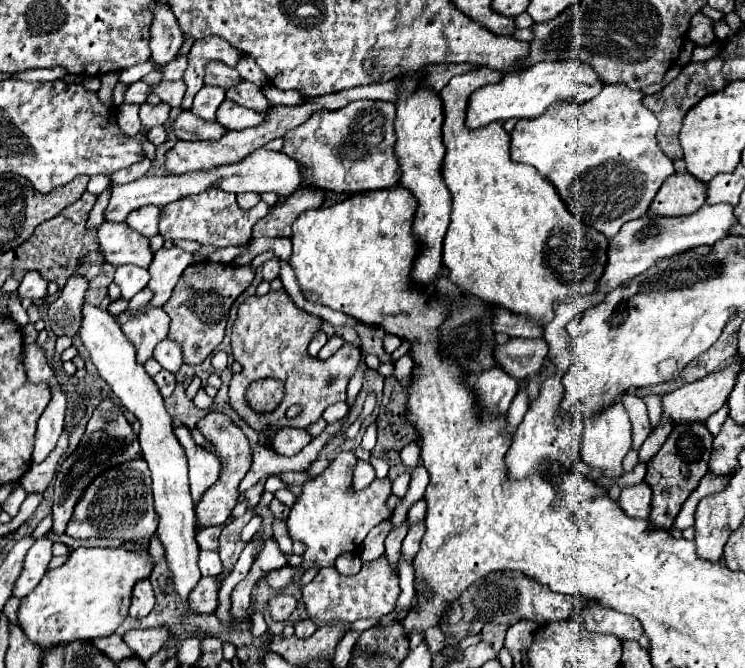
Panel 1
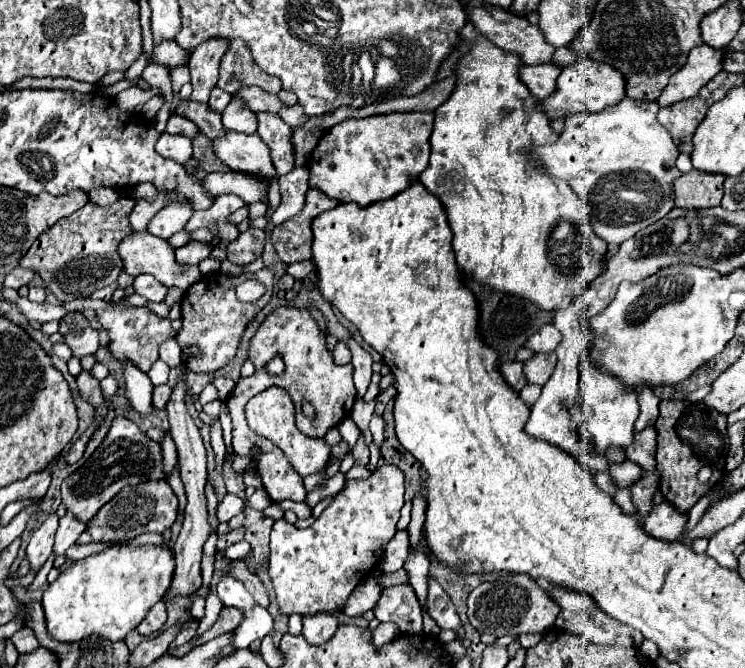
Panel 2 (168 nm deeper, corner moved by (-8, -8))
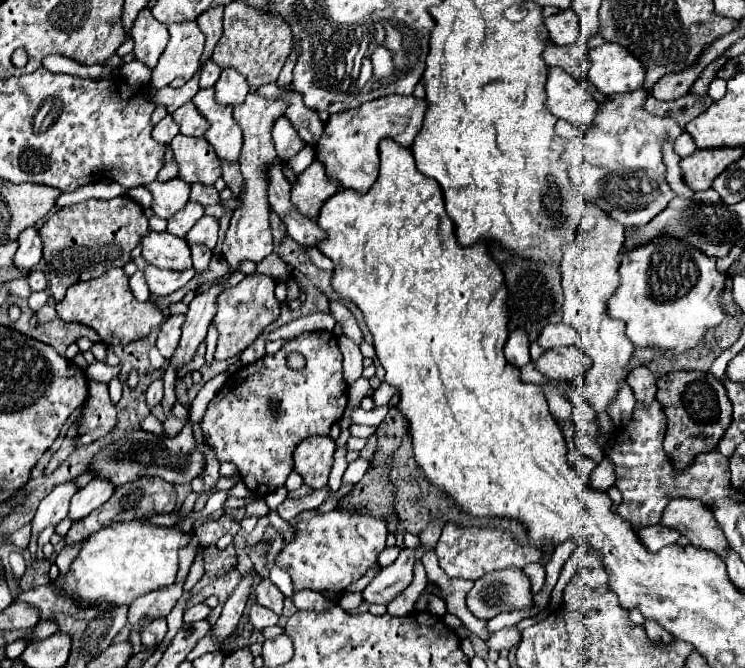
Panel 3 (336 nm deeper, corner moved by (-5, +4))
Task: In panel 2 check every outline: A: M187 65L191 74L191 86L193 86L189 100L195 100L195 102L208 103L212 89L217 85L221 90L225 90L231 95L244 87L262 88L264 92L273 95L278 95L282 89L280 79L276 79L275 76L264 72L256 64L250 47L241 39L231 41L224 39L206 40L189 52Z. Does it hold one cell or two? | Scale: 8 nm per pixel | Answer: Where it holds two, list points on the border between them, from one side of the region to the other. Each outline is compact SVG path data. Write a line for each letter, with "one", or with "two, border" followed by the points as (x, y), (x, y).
A: two, border (229, 41), (227, 50), (219, 63), (217, 84)

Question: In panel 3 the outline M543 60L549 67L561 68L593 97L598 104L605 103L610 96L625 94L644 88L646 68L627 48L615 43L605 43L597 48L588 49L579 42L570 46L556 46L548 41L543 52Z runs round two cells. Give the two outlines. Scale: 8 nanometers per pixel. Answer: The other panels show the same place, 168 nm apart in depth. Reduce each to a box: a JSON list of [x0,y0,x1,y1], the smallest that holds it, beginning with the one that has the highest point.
[[543,41,610,104],[587,43,646,97]]

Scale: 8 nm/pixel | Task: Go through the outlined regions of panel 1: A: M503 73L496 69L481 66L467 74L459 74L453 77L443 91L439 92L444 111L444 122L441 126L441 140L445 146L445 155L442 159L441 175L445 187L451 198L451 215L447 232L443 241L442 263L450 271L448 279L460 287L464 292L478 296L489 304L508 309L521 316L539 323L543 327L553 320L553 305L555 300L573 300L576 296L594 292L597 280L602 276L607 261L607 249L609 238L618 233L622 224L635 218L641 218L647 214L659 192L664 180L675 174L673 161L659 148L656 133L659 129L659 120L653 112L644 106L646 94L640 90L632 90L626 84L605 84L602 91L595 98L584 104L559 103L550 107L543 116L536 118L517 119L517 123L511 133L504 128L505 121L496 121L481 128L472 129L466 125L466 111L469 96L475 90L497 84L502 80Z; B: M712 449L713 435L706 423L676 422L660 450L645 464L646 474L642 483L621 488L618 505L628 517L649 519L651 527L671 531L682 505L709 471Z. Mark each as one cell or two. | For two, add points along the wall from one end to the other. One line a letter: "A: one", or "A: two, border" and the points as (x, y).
A: two, border (511, 133), (510, 157), (535, 167), (556, 188), (565, 207), (573, 215), (608, 239)
B: two, border (642, 481), (652, 492), (649, 518)

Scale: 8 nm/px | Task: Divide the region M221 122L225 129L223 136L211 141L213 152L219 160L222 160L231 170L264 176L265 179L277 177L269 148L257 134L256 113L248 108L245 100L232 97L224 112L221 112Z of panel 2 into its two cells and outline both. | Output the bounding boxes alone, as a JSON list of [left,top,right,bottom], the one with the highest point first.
[[221,97,257,134],[211,130,277,177]]

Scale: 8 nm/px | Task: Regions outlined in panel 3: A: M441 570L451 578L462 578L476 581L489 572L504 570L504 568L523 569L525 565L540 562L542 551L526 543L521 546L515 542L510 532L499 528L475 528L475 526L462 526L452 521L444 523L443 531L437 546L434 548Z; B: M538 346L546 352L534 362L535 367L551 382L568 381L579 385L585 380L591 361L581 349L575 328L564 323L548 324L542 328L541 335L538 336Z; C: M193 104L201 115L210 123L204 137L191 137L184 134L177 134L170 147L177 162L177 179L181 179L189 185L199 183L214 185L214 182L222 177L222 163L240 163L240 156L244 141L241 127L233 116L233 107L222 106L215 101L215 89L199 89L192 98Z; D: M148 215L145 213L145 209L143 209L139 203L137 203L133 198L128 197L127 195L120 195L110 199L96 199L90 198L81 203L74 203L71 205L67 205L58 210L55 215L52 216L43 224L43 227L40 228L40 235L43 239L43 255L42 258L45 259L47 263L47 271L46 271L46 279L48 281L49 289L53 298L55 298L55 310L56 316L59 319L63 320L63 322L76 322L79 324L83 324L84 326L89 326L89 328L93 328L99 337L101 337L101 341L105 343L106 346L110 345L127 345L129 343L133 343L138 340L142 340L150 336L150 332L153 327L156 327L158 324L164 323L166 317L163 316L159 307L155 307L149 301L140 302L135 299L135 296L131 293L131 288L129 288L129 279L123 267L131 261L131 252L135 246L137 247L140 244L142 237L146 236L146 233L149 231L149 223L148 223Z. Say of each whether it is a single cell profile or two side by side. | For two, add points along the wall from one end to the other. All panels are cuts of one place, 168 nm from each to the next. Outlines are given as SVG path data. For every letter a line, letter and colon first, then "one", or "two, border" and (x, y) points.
A: one
B: two, border (579, 345), (558, 346), (546, 350)
C: two, border (204, 136), (213, 149), (222, 162)
D: two, border (122, 268), (113, 266), (93, 279), (73, 283), (66, 290), (64, 296), (56, 301)

